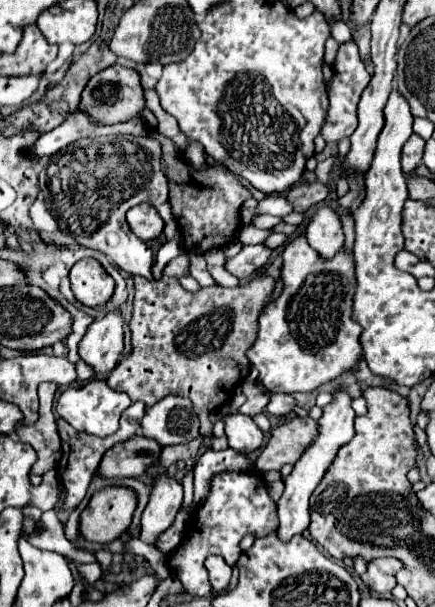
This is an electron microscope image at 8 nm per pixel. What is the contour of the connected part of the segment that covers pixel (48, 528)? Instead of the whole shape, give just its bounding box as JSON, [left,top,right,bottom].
[28,511,94,565]

